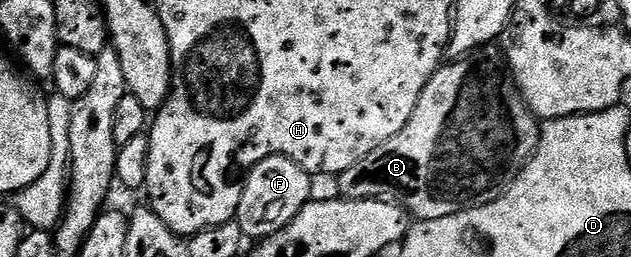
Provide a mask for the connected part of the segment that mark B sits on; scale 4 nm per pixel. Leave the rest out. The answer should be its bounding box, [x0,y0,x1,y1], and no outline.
[337,44,539,221]

